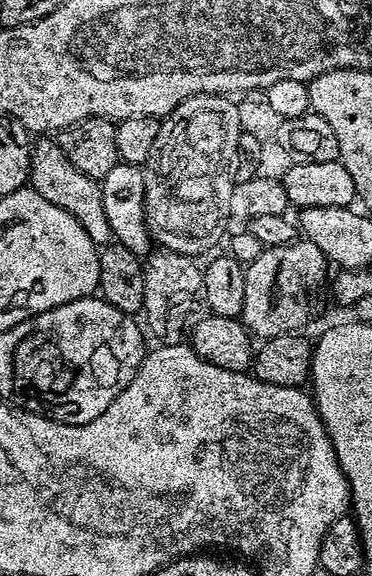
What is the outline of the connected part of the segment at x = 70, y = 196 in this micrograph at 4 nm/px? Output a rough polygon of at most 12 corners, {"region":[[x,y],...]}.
{"region":[[53,138],[30,152],[29,186],[84,225],[114,234],[101,182],[80,173]]}

